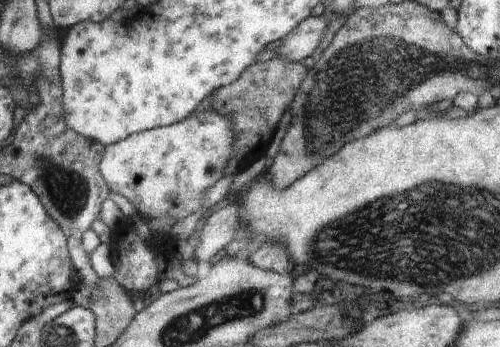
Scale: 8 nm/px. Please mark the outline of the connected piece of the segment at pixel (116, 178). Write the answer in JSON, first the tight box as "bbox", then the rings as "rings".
{"bbox":[99,107,234,221],"rings":[[[209,107],[200,113],[190,114],[178,123],[152,128],[132,134],[122,142],[108,144],[99,170],[108,183],[110,191],[120,193],[130,200],[137,209],[137,214],[142,218],[172,217],[174,221],[182,221],[192,213],[210,211],[210,207],[203,206],[203,196],[216,182],[226,177],[225,170],[233,154],[234,141],[233,121]]]}

